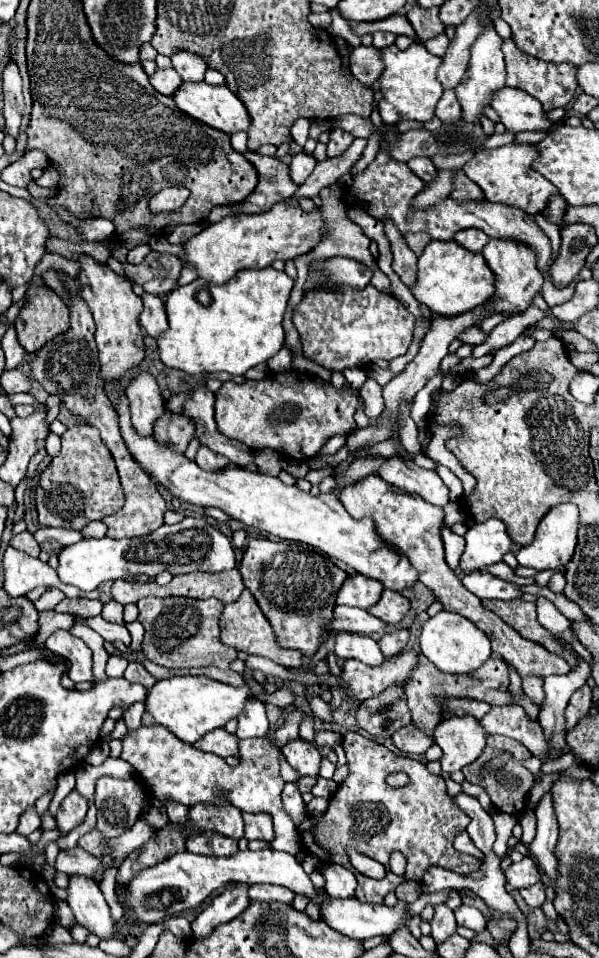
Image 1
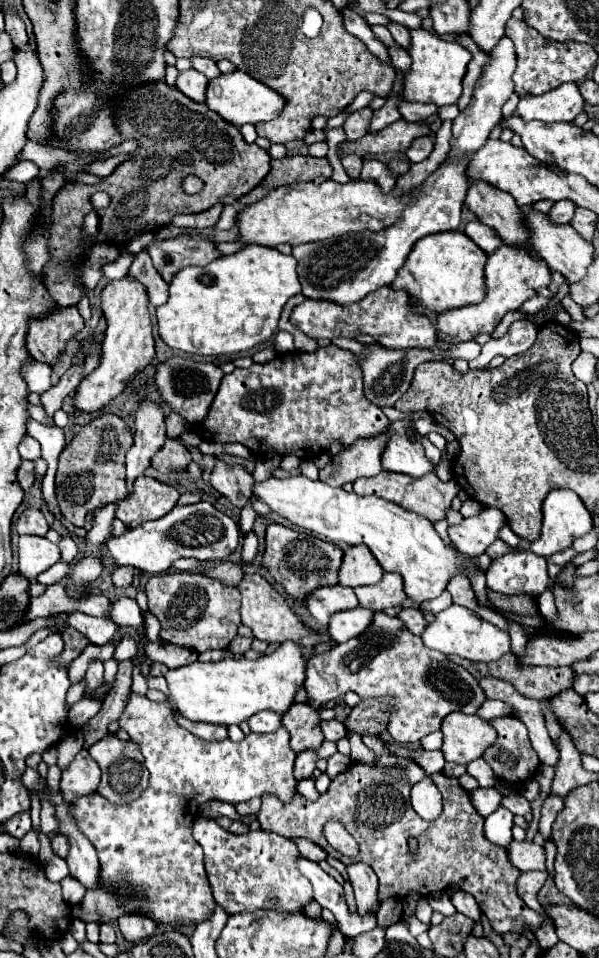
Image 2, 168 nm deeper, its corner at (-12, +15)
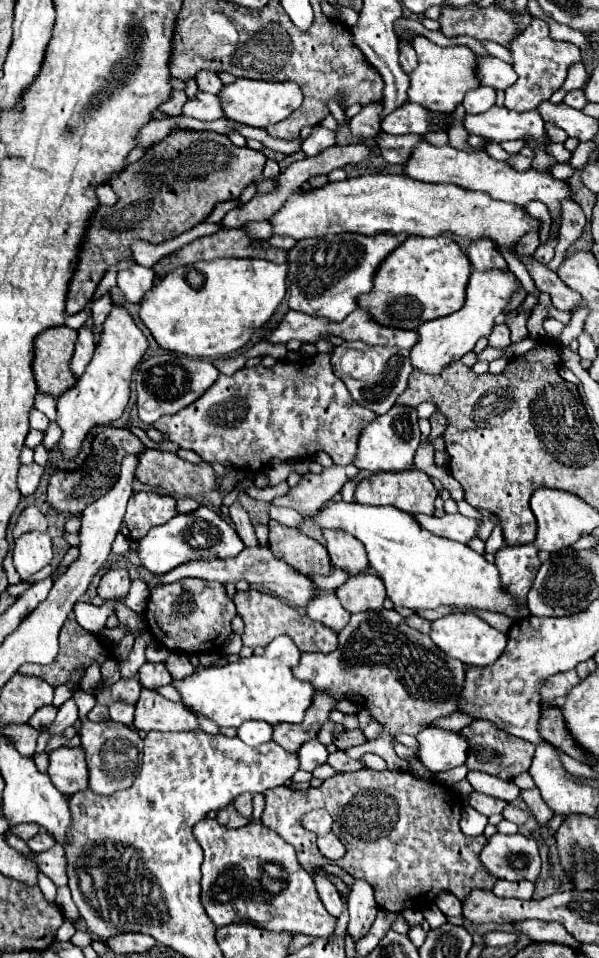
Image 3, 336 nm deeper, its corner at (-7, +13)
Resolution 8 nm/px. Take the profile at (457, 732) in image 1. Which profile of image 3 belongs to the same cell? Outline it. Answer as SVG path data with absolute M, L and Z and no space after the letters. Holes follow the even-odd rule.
M424 728L416 734L418 740L418 760L430 772L446 772L466 762L468 742L450 730Z

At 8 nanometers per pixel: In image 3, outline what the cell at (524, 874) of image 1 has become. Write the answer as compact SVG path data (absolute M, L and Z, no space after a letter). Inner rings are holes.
M494 834L480 852L480 862L488 874L510 882L534 882L540 872L538 846L522 834Z

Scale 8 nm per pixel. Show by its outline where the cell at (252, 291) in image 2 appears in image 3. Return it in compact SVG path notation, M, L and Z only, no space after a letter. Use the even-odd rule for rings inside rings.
M210 260L210 262L196 262L194 268L204 274L202 288L194 290L188 280L188 268L178 268L176 272L170 272L164 280L156 282L152 288L152 294L140 302L140 320L150 330L154 340L160 348L178 352L192 358L220 358L226 354L232 354L240 350L254 330L258 330L264 322L270 320L278 304L282 302L286 294L286 264L274 264L268 260Z

